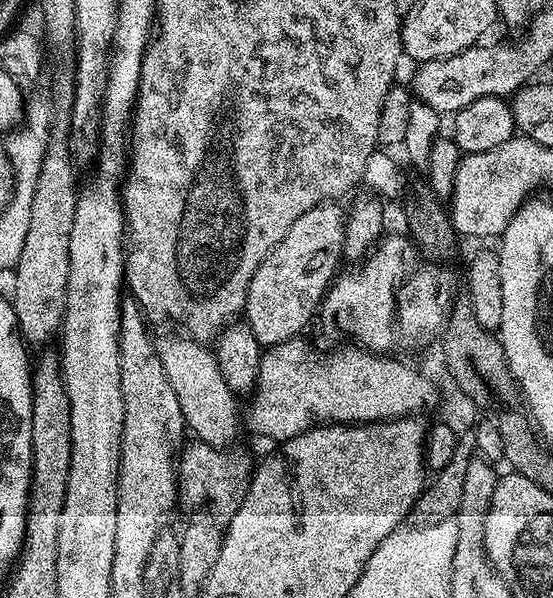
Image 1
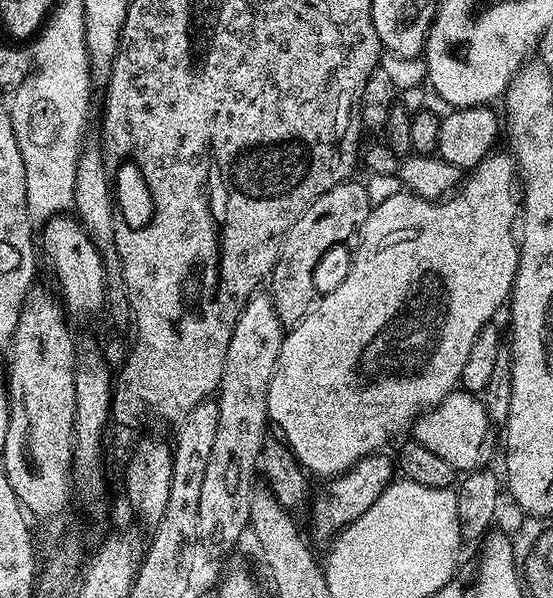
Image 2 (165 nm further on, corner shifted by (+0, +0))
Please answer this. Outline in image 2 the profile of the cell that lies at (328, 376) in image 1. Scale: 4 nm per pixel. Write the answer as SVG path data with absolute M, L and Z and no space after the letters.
M453 390L438 407L416 419L410 436L415 443L426 446L426 450L434 450L438 458L446 458L457 473L469 474L483 469L492 456L492 426L494 420L489 410L473 393Z

